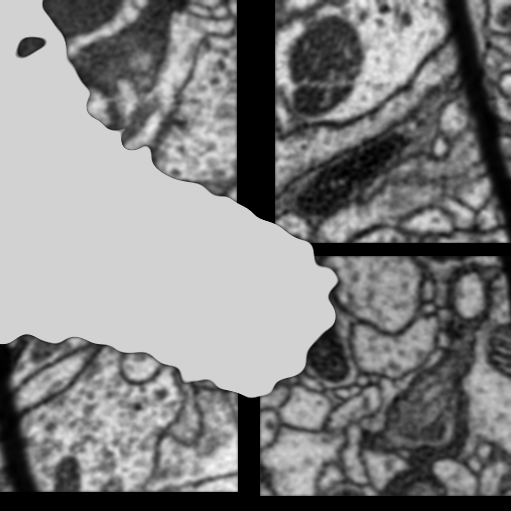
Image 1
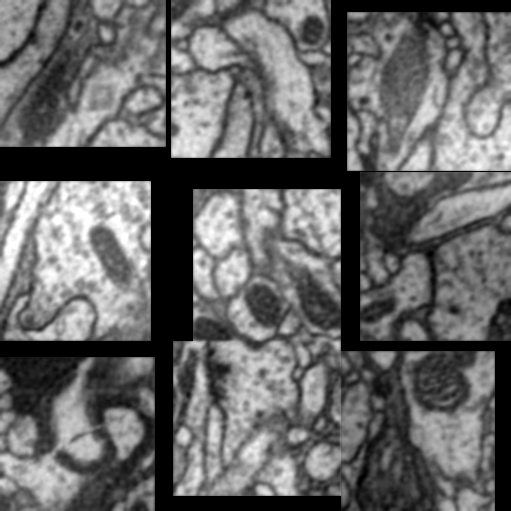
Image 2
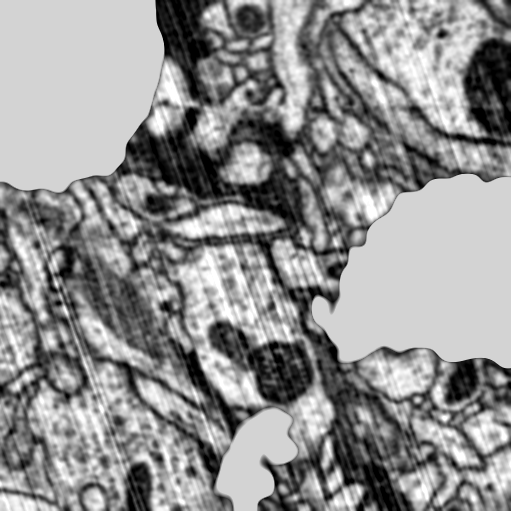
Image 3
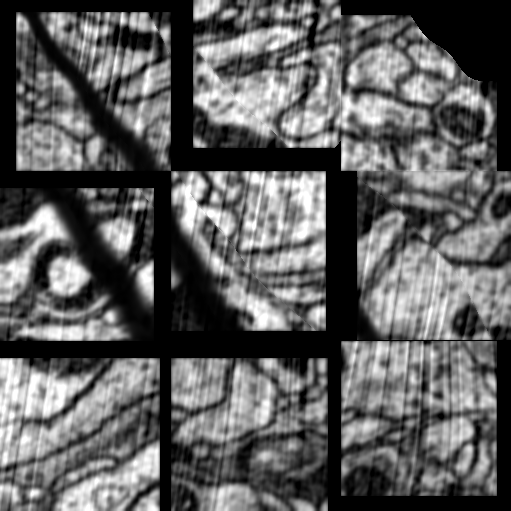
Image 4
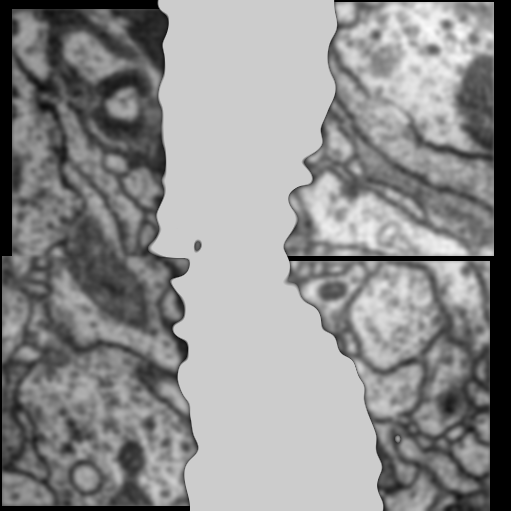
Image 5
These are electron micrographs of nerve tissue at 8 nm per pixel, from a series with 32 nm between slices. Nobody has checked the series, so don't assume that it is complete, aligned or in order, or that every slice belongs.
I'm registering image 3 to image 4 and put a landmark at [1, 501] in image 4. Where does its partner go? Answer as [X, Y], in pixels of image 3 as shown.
[345, 133]

